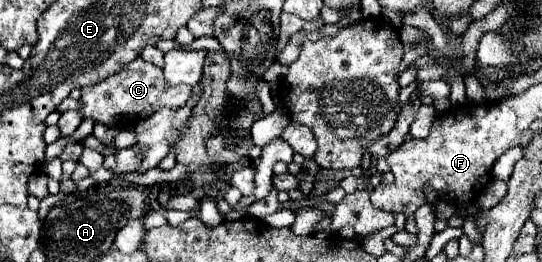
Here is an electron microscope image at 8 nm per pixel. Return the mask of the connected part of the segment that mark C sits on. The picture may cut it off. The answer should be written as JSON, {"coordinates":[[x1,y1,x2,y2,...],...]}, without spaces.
{"coordinates":[[138,57,128,65,128,69,120,71,118,75,112,75,110,79,106,79,98,85,84,87,82,97,80,97,80,101,82,101,80,115,82,115,82,119,90,117,90,119,94,119,94,123,102,123,106,127,126,129,126,127,134,127,140,119,146,119,164,107,168,107,168,109,184,107,191,95,192,87,188,85,170,87,164,81,160,67,154,67,152,63,146,63]]}

